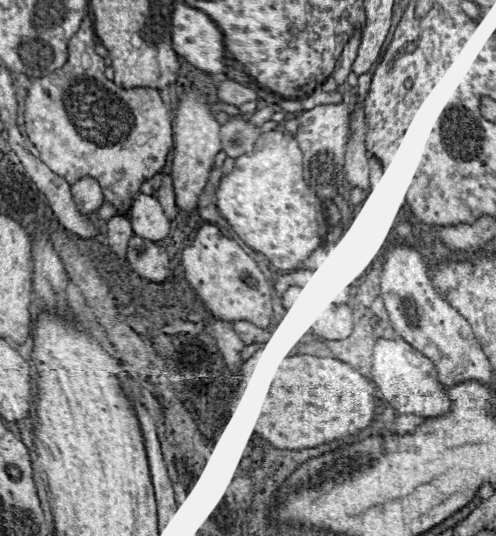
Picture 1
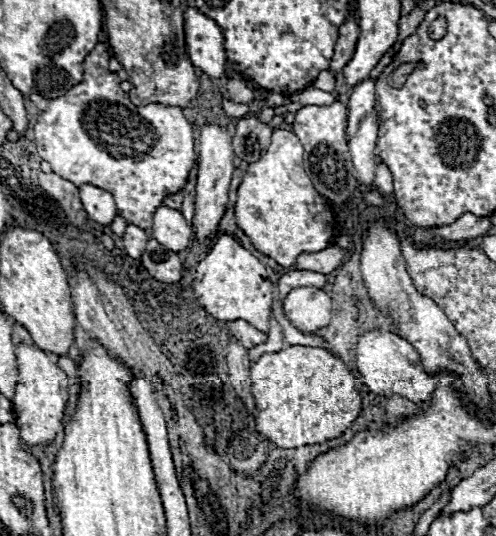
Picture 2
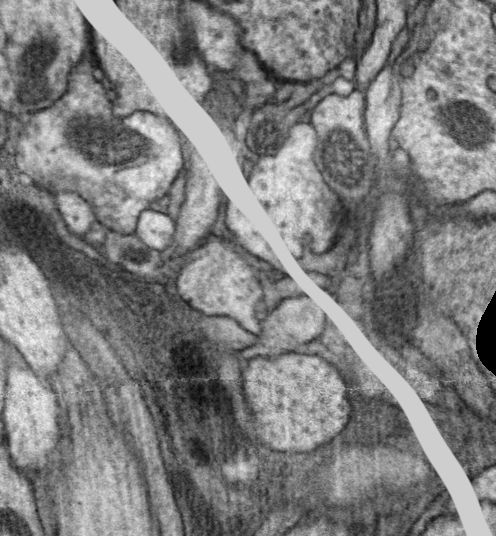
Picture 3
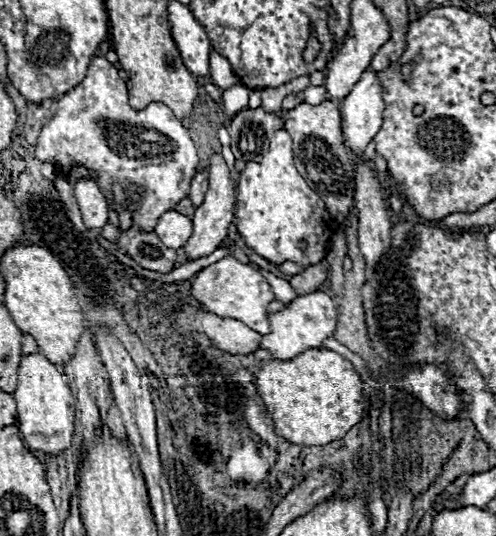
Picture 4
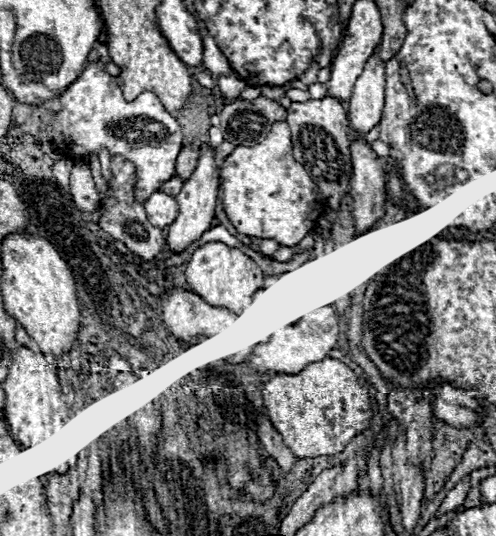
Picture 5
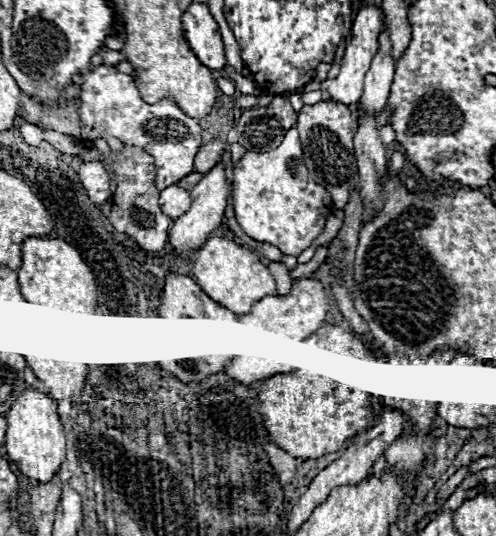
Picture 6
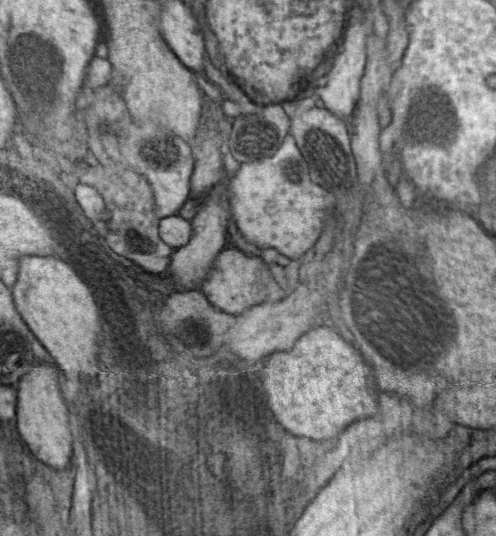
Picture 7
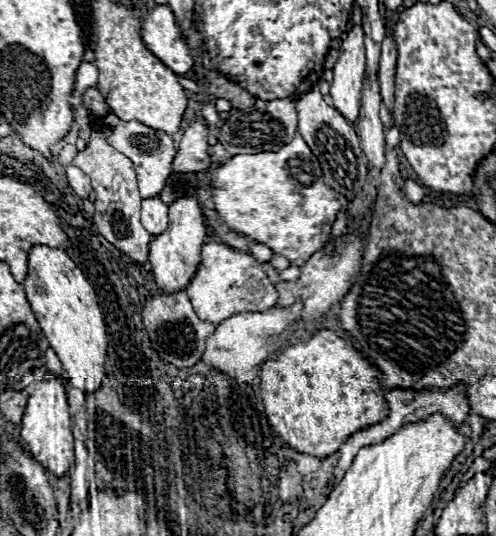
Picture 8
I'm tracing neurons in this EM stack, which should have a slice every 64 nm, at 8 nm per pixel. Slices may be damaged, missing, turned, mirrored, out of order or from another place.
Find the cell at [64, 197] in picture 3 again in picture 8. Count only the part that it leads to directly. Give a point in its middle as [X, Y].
[81, 183]

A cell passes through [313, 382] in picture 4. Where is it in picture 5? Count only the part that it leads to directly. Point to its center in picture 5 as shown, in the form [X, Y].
[322, 411]

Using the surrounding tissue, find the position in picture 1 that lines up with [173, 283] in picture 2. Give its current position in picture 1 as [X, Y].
[156, 277]

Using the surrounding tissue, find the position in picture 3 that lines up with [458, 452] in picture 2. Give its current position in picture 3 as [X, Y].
[467, 451]

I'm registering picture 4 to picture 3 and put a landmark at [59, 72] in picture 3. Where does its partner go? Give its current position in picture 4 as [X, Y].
[78, 56]

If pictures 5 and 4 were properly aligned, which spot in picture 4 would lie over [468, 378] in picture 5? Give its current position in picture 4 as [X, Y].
[464, 372]

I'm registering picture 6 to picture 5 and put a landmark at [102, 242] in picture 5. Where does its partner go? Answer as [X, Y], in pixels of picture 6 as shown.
[115, 236]

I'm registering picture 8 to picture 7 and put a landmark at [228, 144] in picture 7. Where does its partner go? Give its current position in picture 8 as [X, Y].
[218, 137]

